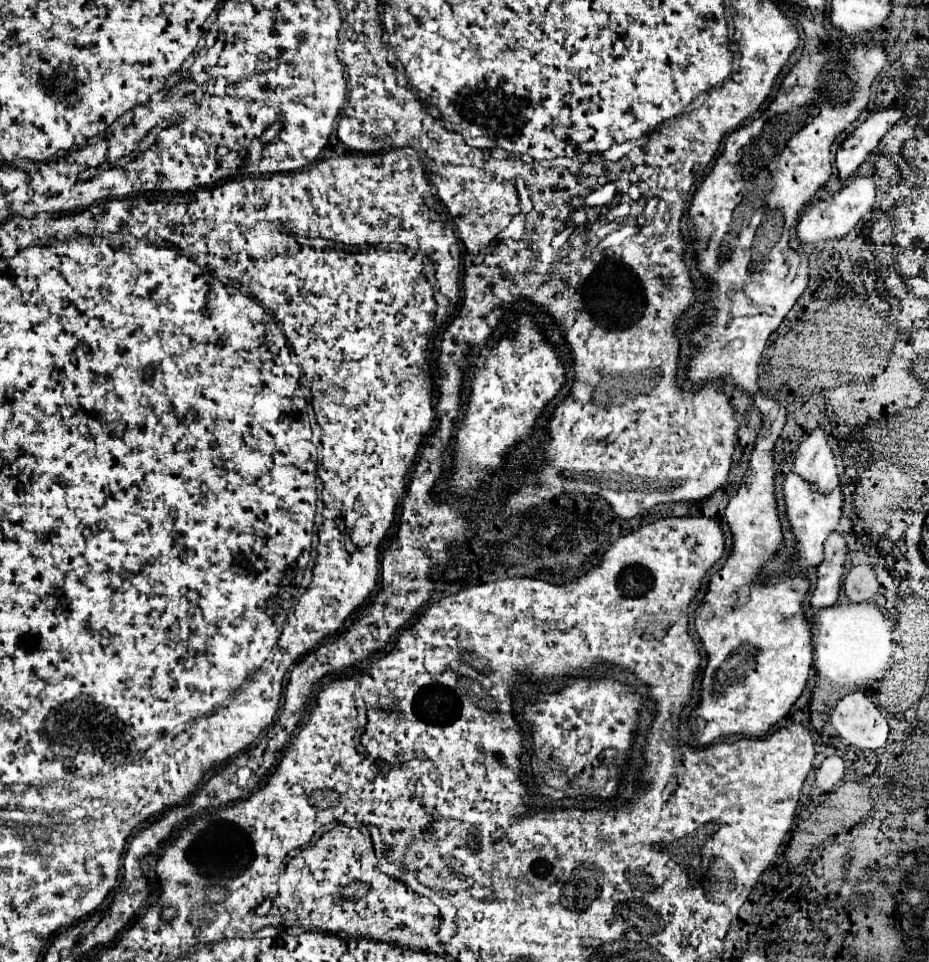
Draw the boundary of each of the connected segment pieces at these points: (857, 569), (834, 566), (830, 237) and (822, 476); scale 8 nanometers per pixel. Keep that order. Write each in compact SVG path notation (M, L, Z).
M855 565L845 577L843 589L849 601L869 601L877 593L879 581L869 565Z
M831 533L825 541L825 561L817 567L815 593L811 597L813 609L831 607L841 591L841 579L847 561L847 541L841 533Z
M849 177L847 183L837 191L835 195L829 195L827 199L821 199L817 203L811 203L807 211L801 215L799 225L797 225L797 237L801 243L825 243L825 241L835 241L841 239L857 225L857 221L873 207L875 203L875 183L871 177Z
M823 427L813 429L811 435L801 443L793 471L803 479L813 481L825 493L839 485L839 471L829 447L829 435Z

